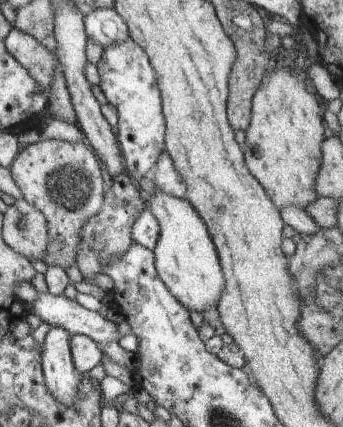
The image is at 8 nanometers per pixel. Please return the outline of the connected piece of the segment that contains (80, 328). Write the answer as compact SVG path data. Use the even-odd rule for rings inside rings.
M49 292L39 294L30 312L40 316L50 327L65 328L72 335L86 335L100 346L119 342L122 338L117 324L80 305L78 301L54 296Z

